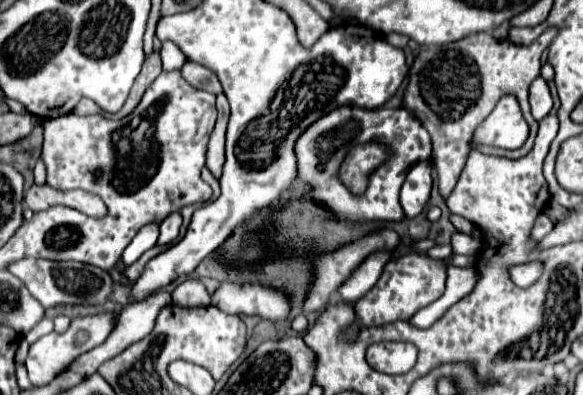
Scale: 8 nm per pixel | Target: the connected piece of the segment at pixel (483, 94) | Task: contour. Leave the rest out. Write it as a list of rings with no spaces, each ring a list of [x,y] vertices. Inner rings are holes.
[[[549,28],[531,46],[517,46],[509,40],[495,40],[491,34],[479,32],[479,34],[469,34],[467,38],[461,38],[451,44],[429,46],[417,54],[417,58],[409,68],[409,84],[405,88],[401,106],[409,110],[431,134],[431,144],[433,144],[431,164],[433,168],[437,168],[437,188],[443,198],[447,198],[455,188],[459,174],[465,166],[467,154],[473,150],[475,128],[489,116],[489,112],[495,108],[497,100],[503,94],[517,96],[531,132],[527,142],[519,150],[491,152],[495,148],[487,148],[489,152],[483,154],[521,158],[531,150],[539,124],[531,116],[527,90],[529,84],[541,74],[541,64],[539,64],[541,52],[551,44],[555,34],[557,30]]]

